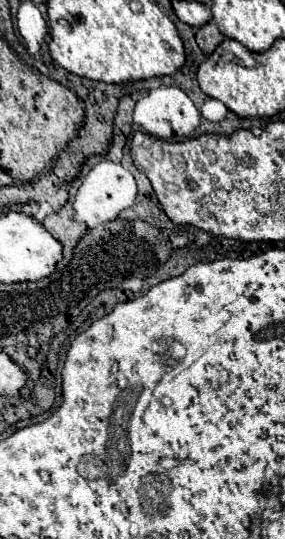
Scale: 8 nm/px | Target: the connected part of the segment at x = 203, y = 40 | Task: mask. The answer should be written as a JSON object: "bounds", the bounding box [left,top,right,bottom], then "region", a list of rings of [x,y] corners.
{"bounds":[196,22,224,54],"region":[[[208,22],[196,30],[196,42],[204,54],[212,54],[222,40],[224,40],[224,36],[220,34],[220,30],[216,28],[214,22]]]}

